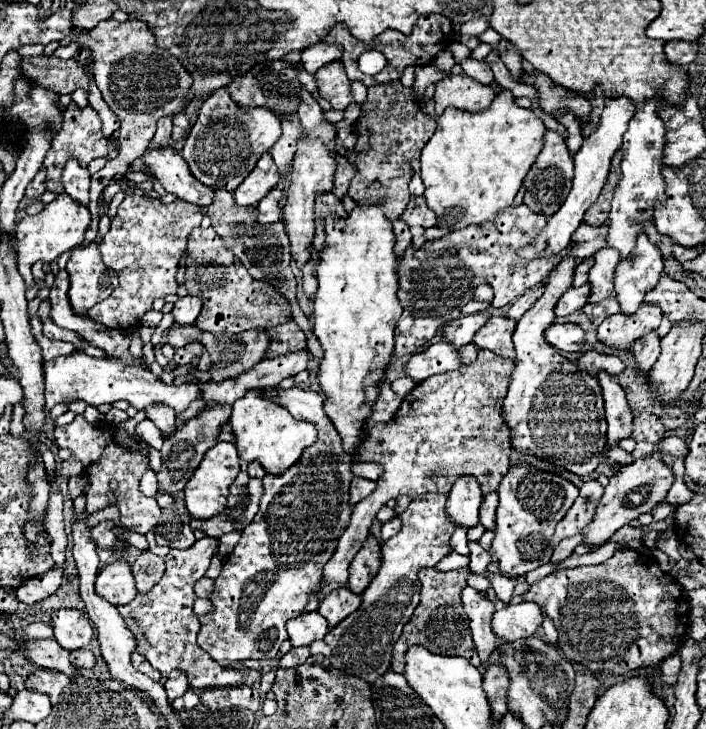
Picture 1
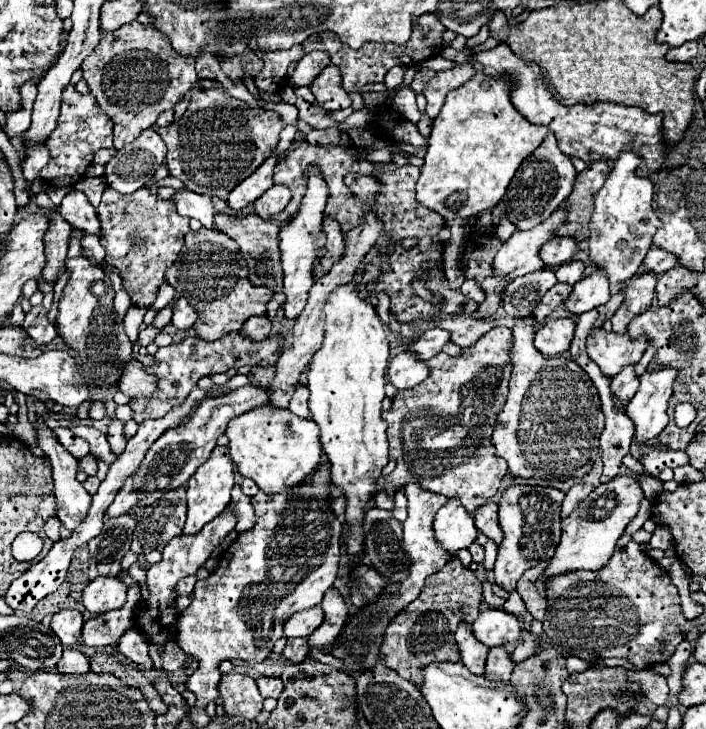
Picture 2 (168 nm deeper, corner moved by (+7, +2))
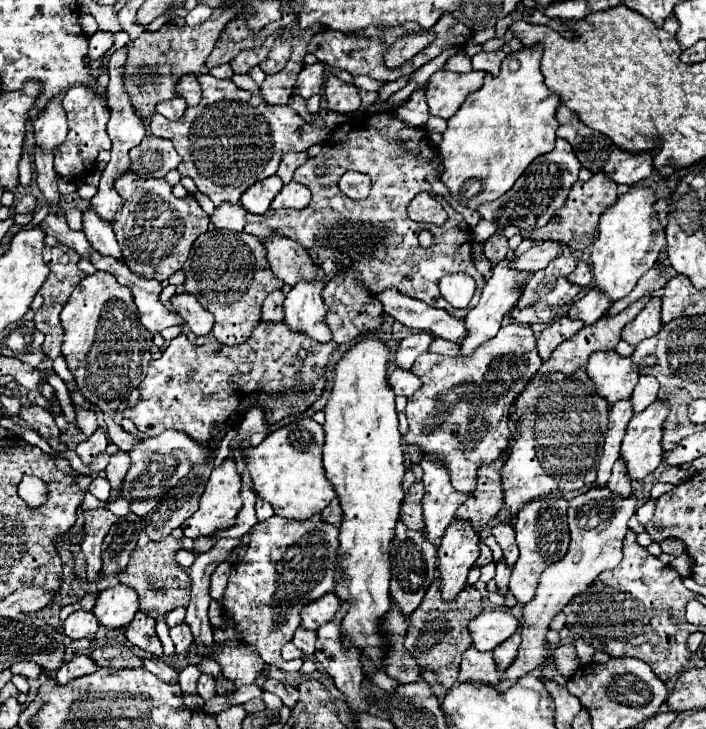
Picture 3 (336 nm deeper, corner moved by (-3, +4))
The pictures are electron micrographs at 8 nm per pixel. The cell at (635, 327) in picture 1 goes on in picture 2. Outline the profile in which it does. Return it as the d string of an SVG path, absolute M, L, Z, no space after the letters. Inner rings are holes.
M600 329L600 331L592 331L592 335L588 335L586 353L600 367L602 375L612 379L626 365L636 365L640 361L640 357L644 355L646 347L648 347L646 339L632 341L628 333L616 335L616 333L608 333L608 331Z

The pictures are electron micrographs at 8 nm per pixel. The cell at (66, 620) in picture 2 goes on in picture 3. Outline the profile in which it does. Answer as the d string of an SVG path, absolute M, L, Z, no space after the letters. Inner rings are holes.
M74 611L64 621L62 629L70 639L82 639L82 637L92 639L98 631L98 619L94 617L92 611Z

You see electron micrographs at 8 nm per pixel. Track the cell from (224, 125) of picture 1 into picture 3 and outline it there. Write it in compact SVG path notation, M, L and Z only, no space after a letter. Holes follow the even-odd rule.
M200 73L198 77L202 87L202 101L196 107L190 107L178 121L168 121L162 115L154 115L150 119L150 133L156 137L170 139L174 143L174 149L182 157L178 165L178 173L184 177L194 179L196 187L208 195L214 205L220 205L222 201L228 203L240 203L240 195L254 185L256 181L262 181L276 173L278 163L284 153L288 151L306 151L314 143L324 143L326 137L330 137L328 127L312 127L308 125L294 109L288 105L268 105L262 97L252 95L250 91L244 91L234 85L232 79L216 79L210 73Z

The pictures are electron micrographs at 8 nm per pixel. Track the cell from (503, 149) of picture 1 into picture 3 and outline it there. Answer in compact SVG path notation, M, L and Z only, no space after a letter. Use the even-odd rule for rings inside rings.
M520 49L510 53L500 67L498 77L486 75L482 89L470 93L466 101L460 105L458 113L448 119L448 129L444 131L444 139L438 145L442 155L442 175L440 181L448 187L450 197L470 209L478 209L486 201L496 201L508 189L512 189L514 181L524 173L524 169L544 151L554 149L558 121L554 119L554 111L560 105L560 97L552 93L544 85L544 77L540 73L542 49Z

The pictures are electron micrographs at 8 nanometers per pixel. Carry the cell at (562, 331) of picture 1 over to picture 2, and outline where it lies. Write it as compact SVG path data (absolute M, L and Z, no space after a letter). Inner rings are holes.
M554 319L536 329L534 345L542 355L560 355L568 351L576 321L574 319Z

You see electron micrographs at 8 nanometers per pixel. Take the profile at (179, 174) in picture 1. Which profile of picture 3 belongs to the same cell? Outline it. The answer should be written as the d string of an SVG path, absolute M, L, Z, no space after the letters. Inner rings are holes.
M390 113L354 115L332 131L330 139L324 141L324 147L316 157L310 157L294 171L294 181L310 185L312 201L308 209L270 209L264 215L254 215L240 205L222 203L210 215L210 223L218 229L224 227L230 231L244 231L256 235L258 239L264 239L276 231L302 243L312 261L320 265L328 277L342 267L348 267L360 273L360 279L374 295L394 287L402 295L446 309L454 317L466 317L466 313L478 303L480 291L486 283L472 263L470 229L466 221L454 209L446 209L448 221L444 225L414 223L406 213L406 207L414 195L430 189L426 177L432 173L432 159L436 159L436 149L422 131L424 129L404 125ZM318 165L326 167L324 175L316 175ZM350 169L366 173L372 179L370 195L362 201L354 201L338 189L338 179ZM422 229L430 229L434 235L434 245L428 249L418 245L418 233ZM452 273L478 275L478 293L466 309L454 309L440 295L440 279Z

